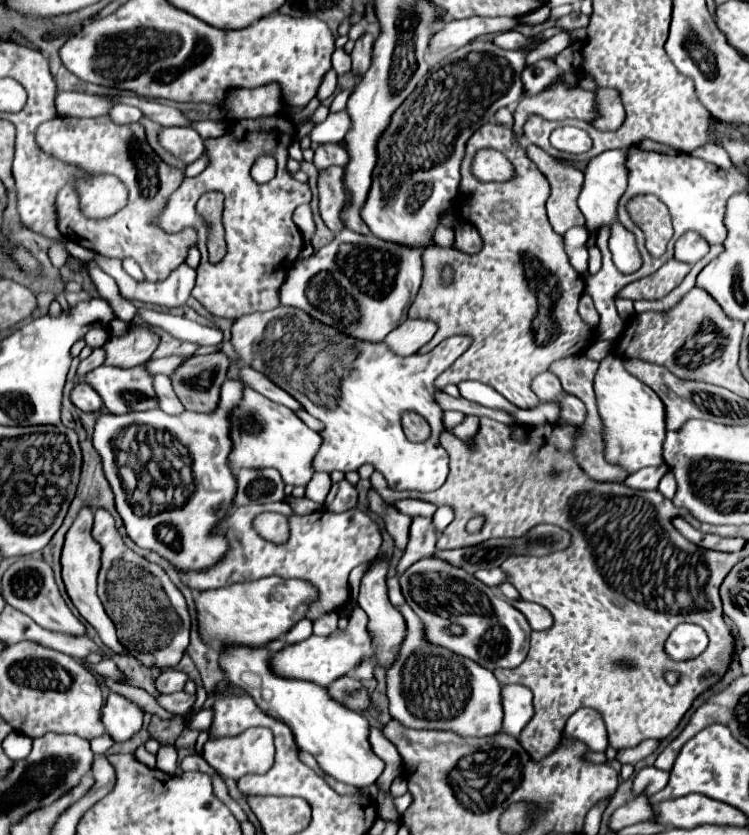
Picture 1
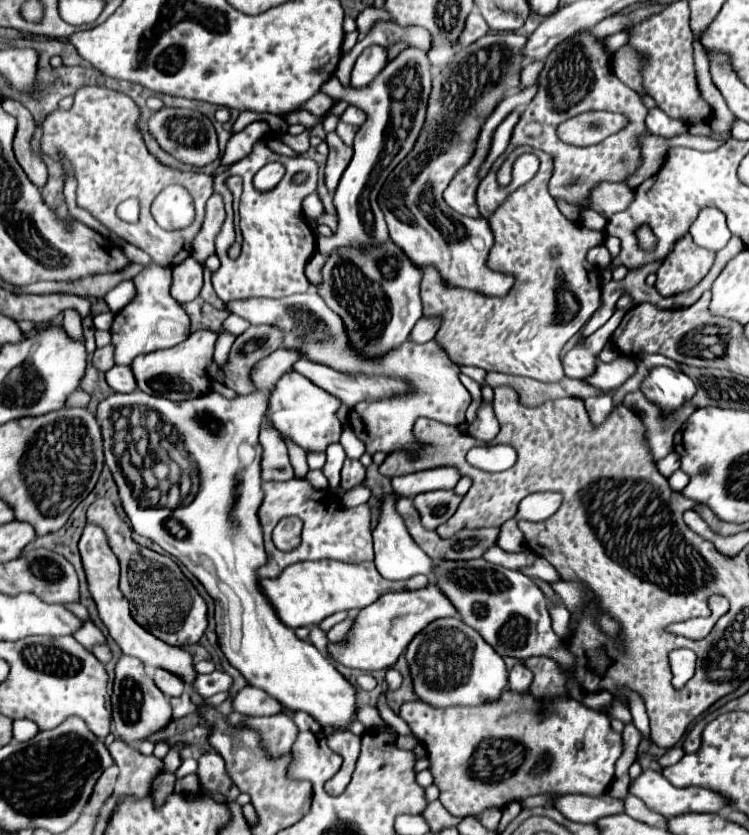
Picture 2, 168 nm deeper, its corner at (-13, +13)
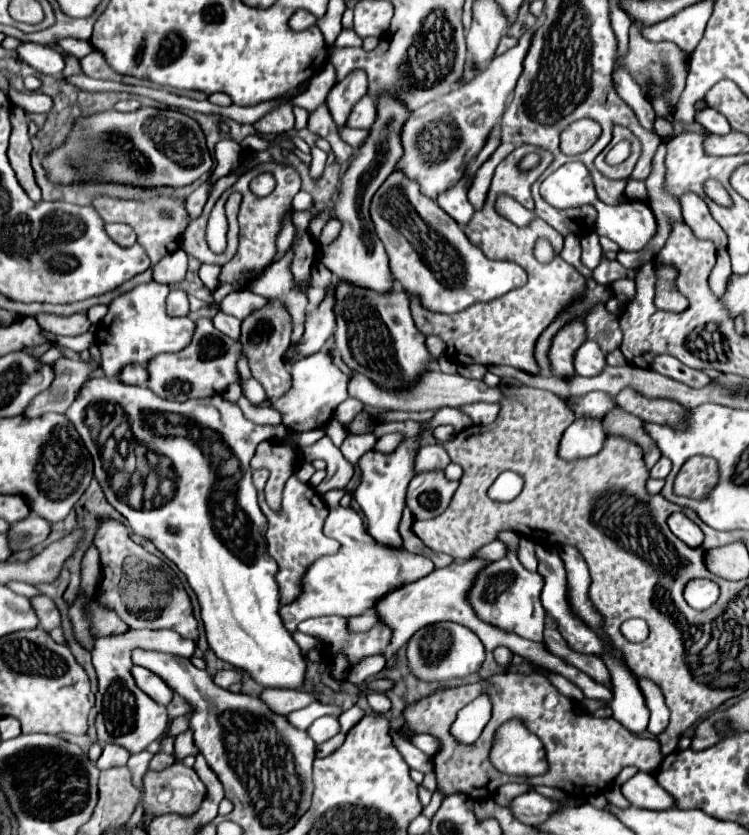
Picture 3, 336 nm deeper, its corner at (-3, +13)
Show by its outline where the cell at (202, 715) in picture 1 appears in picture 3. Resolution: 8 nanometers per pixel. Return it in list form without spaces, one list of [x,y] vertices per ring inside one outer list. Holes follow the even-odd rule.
[[[264,690],[260,694],[260,698],[264,698],[264,702],[268,702],[268,706],[272,710],[276,710],[278,714],[290,714],[298,708],[308,706],[310,702],[316,700],[316,692],[304,692],[304,690]]]

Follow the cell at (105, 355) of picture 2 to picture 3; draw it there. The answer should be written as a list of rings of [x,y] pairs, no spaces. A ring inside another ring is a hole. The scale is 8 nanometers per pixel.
[[[58,358],[54,364],[54,382],[48,386],[44,392],[40,392],[32,404],[26,408],[24,416],[26,418],[38,418],[48,412],[64,414],[68,406],[72,404],[72,398],[76,390],[88,380],[92,370],[98,368],[98,364],[92,362],[78,362],[78,360],[68,360],[68,358]]]

